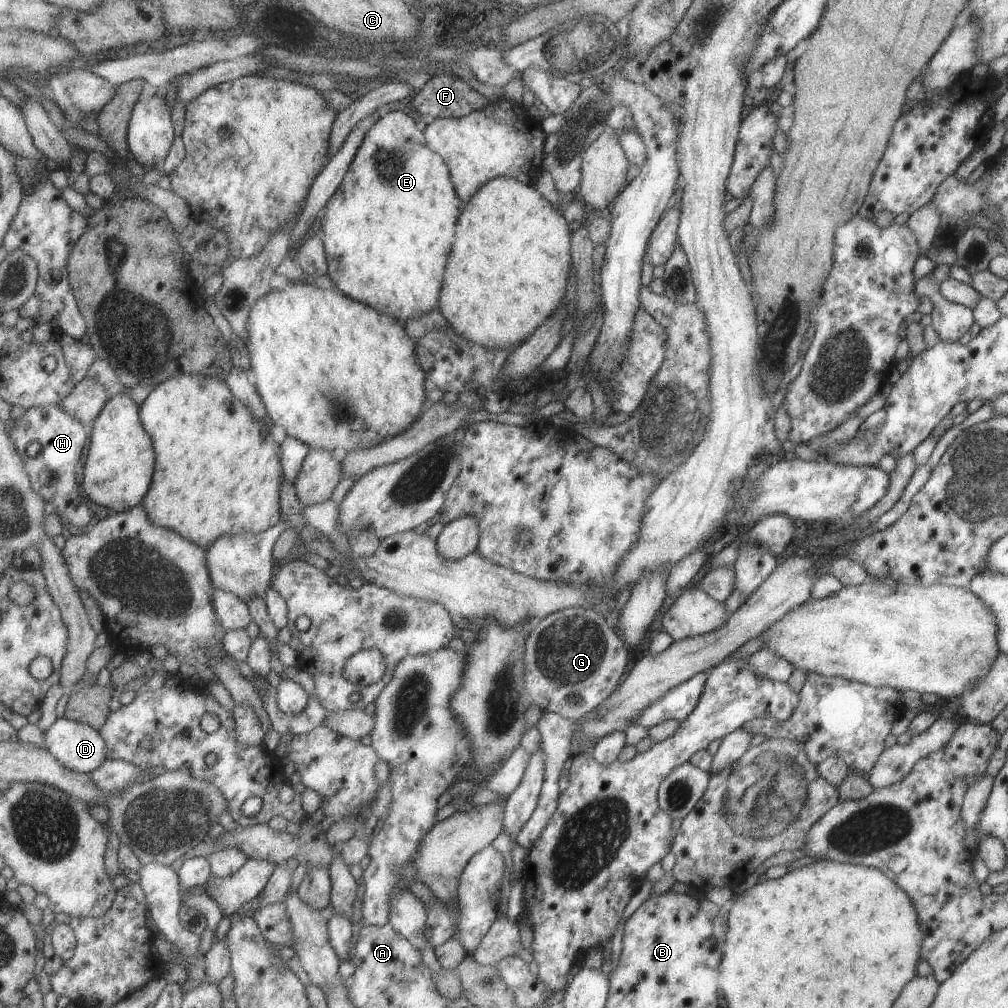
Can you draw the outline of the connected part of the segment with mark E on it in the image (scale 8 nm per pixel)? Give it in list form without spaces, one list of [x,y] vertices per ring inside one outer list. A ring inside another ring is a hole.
[[[389,111],[368,126],[365,140],[327,208],[320,233],[328,254],[328,279],[343,294],[404,322],[440,308],[445,266],[465,202],[455,192],[448,162],[428,145],[425,131],[411,116]]]

